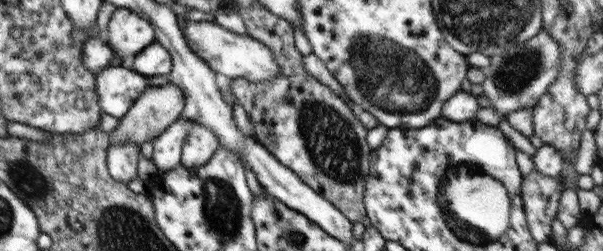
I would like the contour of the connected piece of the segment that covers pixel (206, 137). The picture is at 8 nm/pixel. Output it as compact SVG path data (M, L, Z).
M194 123L185 144L182 147L181 165L185 167L205 166L213 154L217 152L220 143L215 137L215 133L209 128Z

